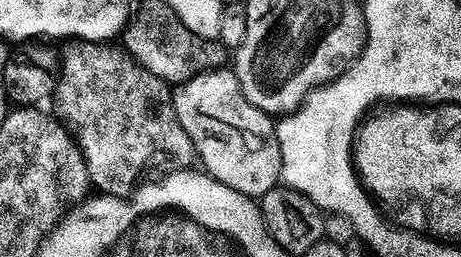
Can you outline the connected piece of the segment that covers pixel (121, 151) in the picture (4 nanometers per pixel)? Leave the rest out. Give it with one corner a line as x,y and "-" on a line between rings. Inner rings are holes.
85,39
83,41
69,42
65,47
68,48
63,48
60,56
60,76
56,82
54,92
54,104
56,103
54,114
56,118
63,123
68,134
72,136
72,140
80,147
82,157
88,166
88,177
91,186
95,188
97,192
108,195
125,196
137,186
138,180
141,178
139,175
142,174
147,167
160,167
163,163
172,163
168,165
176,169
188,169
193,166
194,152
192,150
192,142
190,141
190,137
186,137
186,129
182,129
182,125
174,113
174,105
172,104
174,91
165,79
159,79
154,73
150,73
150,69
143,67
134,56
129,55
128,52
124,50
123,46
117,45
112,41
95,43
94,41

